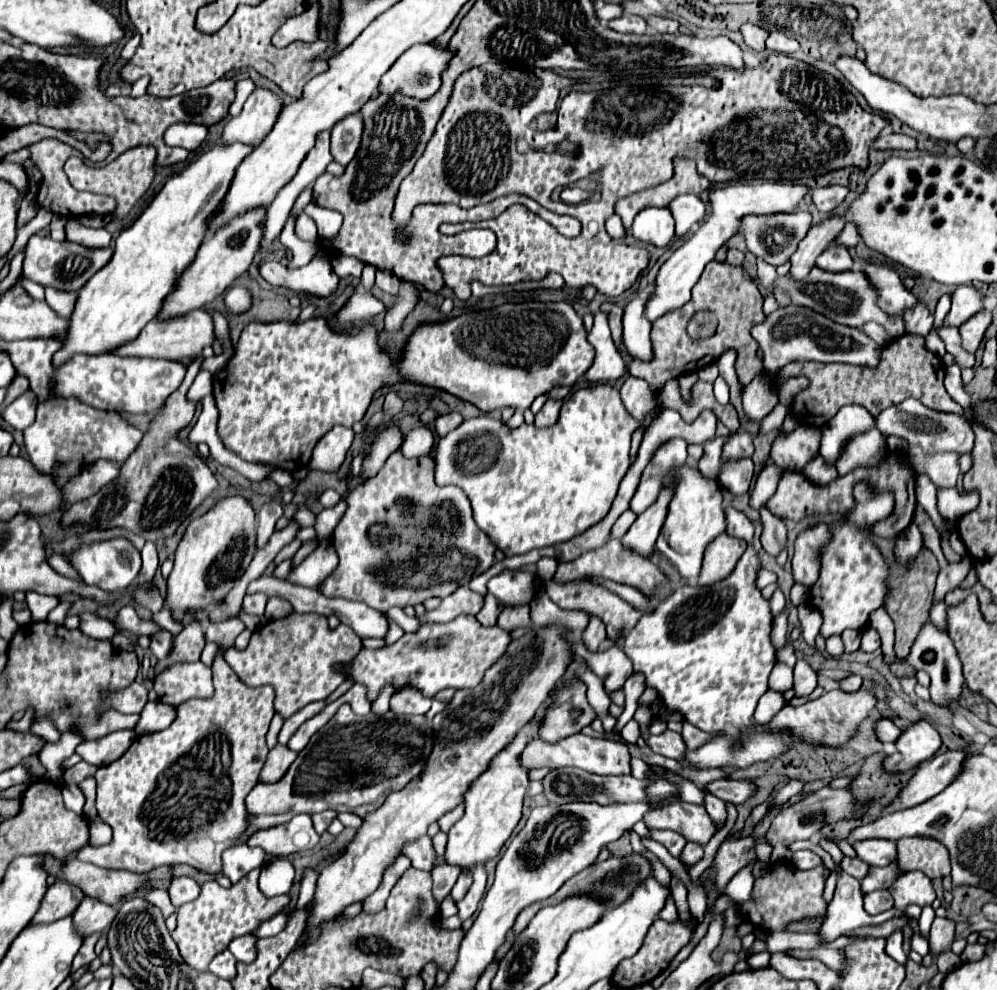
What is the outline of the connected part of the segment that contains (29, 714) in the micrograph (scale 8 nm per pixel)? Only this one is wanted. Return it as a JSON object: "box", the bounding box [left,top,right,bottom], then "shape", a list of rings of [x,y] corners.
{"box":[6,710,34,732],"shape":[[[27,710],[21,720],[11,720],[6,728],[21,732],[29,732],[33,718],[34,712],[32,712],[32,710]]]}

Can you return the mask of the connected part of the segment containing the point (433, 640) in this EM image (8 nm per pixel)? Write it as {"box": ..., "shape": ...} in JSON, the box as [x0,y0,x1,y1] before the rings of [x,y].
{"box":[348,614,510,700],"shape":[[[462,614],[444,624],[424,624],[420,630],[404,634],[398,642],[382,650],[362,650],[348,666],[348,672],[350,680],[368,686],[370,700],[374,700],[378,690],[388,682],[394,682],[396,688],[410,684],[422,690],[426,698],[434,698],[446,688],[476,688],[482,682],[484,672],[506,654],[510,640],[506,630],[482,626],[476,616]]]}

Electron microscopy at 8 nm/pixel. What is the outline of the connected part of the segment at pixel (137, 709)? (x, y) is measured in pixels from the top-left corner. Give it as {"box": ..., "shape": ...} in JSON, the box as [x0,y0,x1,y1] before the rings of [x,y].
{"box":[106,686,148,714],"shape":[[[128,686],[126,690],[112,692],[106,696],[106,706],[116,708],[122,714],[140,714],[148,702],[146,686]]]}

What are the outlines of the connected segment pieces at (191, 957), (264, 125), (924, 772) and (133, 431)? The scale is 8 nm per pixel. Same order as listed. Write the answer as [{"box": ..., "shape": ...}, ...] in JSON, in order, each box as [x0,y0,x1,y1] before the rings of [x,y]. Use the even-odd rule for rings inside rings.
[{"box":[172,870,291,972],"shape":[[[252,870],[244,880],[236,882],[232,888],[222,888],[216,880],[202,884],[202,892],[194,902],[188,902],[176,910],[178,924],[172,932],[174,942],[178,944],[180,956],[184,962],[198,970],[208,972],[212,958],[228,948],[228,944],[242,934],[252,934],[260,928],[262,922],[274,918],[288,908],[291,898],[288,894],[278,898],[266,898],[258,888],[260,870]]]},{"box":[222,88,282,146],"shape":[[[258,88],[246,100],[242,114],[226,122],[222,132],[222,144],[228,146],[240,142],[248,146],[258,146],[260,140],[264,140],[264,136],[272,130],[280,108],[282,100],[274,92]]]},{"box":[884,750,966,812],"shape":[[[966,750],[936,754],[932,760],[922,764],[906,782],[906,786],[898,792],[898,796],[884,808],[884,812],[896,812],[916,806],[942,792],[952,782],[952,776],[956,776],[956,772],[960,770],[964,752]]]},{"box":[24,398,144,486],"shape":[[[54,398],[38,404],[36,422],[24,430],[24,448],[34,466],[42,472],[56,474],[56,482],[62,486],[86,464],[100,458],[124,462],[138,448],[142,438],[144,432],[126,422],[118,412],[96,410],[78,398]],[[54,462],[62,464],[58,472],[54,472]]]}]

